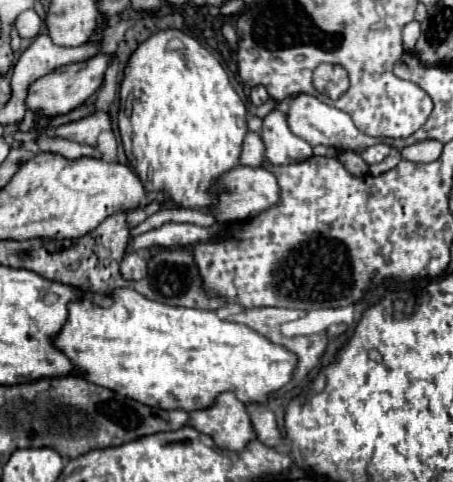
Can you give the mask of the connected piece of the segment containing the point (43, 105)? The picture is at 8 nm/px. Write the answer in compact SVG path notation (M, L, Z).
M96 54L94 58L86 60L86 62L76 62L76 64L68 64L68 66L62 66L62 68L56 68L52 70L50 74L38 78L28 90L28 98L26 98L26 106L40 114L40 116L58 116L58 114L66 114L70 112L72 108L84 104L86 98L90 98L102 84L104 80L104 70L106 70L106 62L108 62L108 56L104 54Z

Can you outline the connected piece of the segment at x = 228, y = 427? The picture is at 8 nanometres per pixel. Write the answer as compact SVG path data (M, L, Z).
M232 392L218 394L212 406L190 412L188 424L200 430L200 434L212 436L216 446L222 450L240 452L256 438L244 404Z

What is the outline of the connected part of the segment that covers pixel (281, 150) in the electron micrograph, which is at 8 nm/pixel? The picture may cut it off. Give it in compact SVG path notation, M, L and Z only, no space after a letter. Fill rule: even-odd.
M280 102L262 122L260 136L266 146L264 156L272 164L294 164L312 156L312 146L290 132L286 124L286 110L288 102Z

